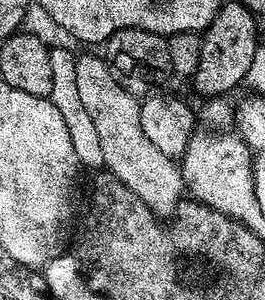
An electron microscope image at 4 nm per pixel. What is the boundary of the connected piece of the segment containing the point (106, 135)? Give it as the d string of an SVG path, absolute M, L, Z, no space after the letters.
M100 55L76 57L75 86L99 137L104 171L123 182L123 186L137 195L158 218L172 217L183 199L187 180L182 169L180 172L173 165L176 164L174 157L163 154L150 142L147 134L143 134L143 126L139 122L141 100L119 86L117 76L111 74L109 65Z

